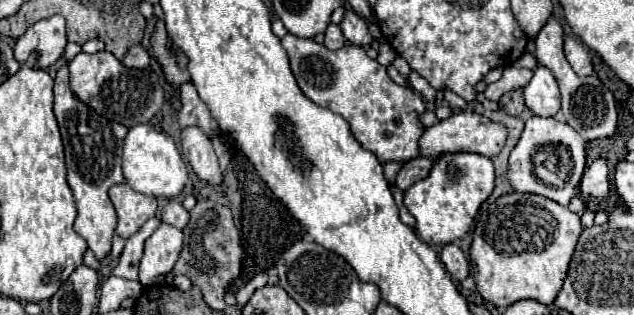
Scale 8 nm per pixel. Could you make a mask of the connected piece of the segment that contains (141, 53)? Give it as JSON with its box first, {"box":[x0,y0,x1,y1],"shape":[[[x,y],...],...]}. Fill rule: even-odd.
{"box":[122,45,150,69],"shape":[[[142,45],[132,47],[132,49],[126,53],[126,57],[122,59],[122,63],[124,63],[128,69],[146,69],[146,67],[148,67],[148,61],[150,61],[148,51],[146,51]]]}

